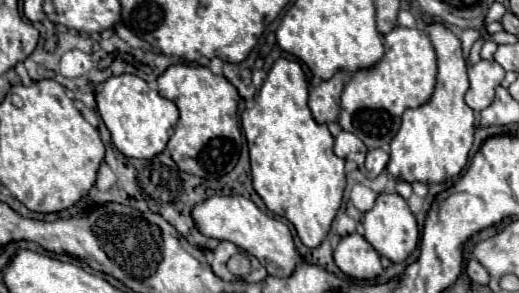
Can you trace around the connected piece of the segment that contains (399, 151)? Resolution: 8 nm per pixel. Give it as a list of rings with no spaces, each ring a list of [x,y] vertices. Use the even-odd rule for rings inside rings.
[[[441,21],[423,29],[429,33],[437,53],[437,65],[439,65],[437,85],[429,103],[415,109],[407,109],[403,113],[401,129],[391,141],[391,151],[389,151],[391,159],[385,171],[395,181],[407,181],[407,183],[419,181],[425,185],[435,185],[435,183],[445,183],[447,179],[459,175],[461,169],[465,167],[469,149],[473,145],[475,117],[473,117],[473,109],[463,101],[465,91],[469,89],[469,79],[467,79],[467,67],[463,61],[459,37]]]

